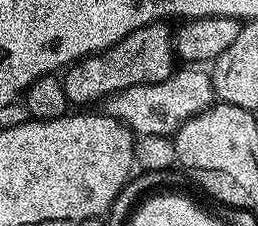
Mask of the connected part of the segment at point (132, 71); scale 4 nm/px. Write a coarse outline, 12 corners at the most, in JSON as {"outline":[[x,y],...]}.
{"outline":[[158,22],[68,65],[70,105],[93,106],[173,71],[171,28]]}

